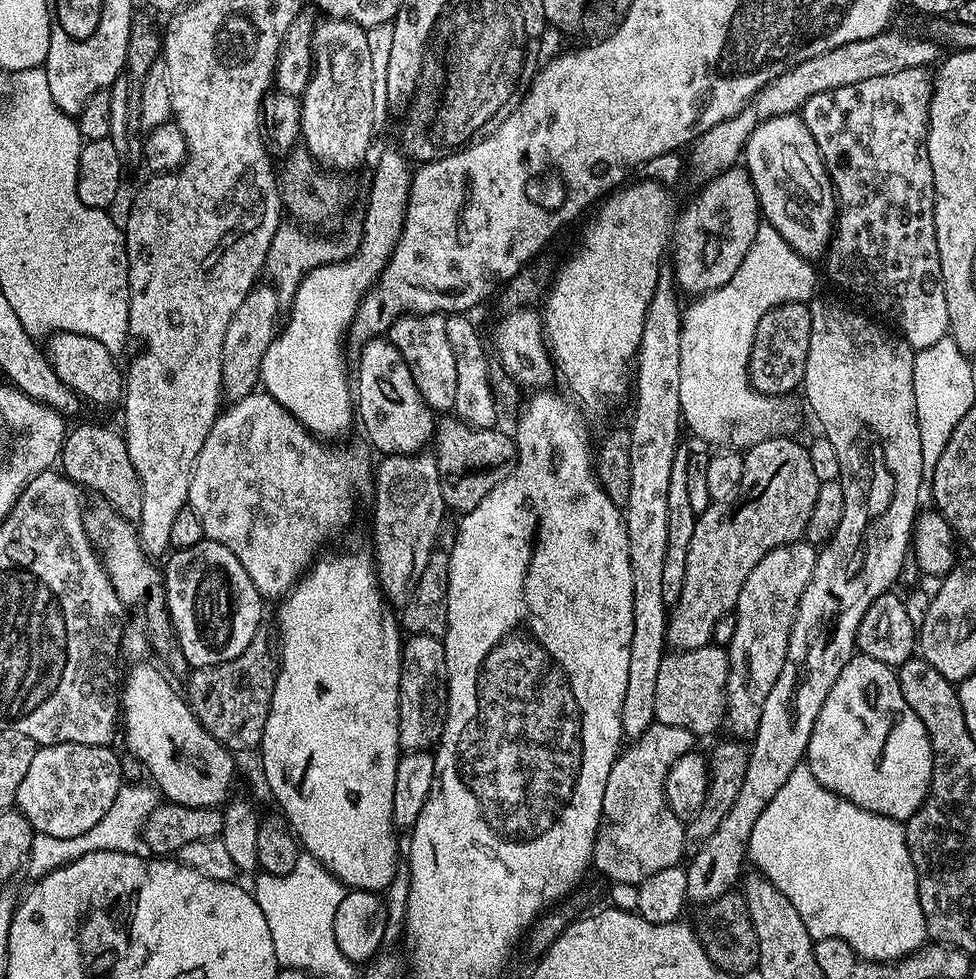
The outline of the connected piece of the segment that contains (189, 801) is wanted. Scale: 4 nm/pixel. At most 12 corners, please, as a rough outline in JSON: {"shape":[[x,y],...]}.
{"shape":[[148,662],[122,680],[122,740],[165,801],[229,799],[237,757]]}

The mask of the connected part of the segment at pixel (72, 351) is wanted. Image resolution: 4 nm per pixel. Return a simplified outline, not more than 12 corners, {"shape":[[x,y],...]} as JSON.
{"shape":[[53,332],[46,355],[81,401],[123,401],[125,373],[98,338]]}

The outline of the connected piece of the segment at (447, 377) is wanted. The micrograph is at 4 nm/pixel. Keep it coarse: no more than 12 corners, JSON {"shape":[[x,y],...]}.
{"shape":[[399,316],[386,338],[433,413],[458,390],[445,317]]}

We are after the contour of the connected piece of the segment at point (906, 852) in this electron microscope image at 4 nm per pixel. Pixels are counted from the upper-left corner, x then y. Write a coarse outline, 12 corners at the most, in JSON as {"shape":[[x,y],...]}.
{"shape":[[796,767],[748,858],[812,939],[928,940],[904,824]]}

